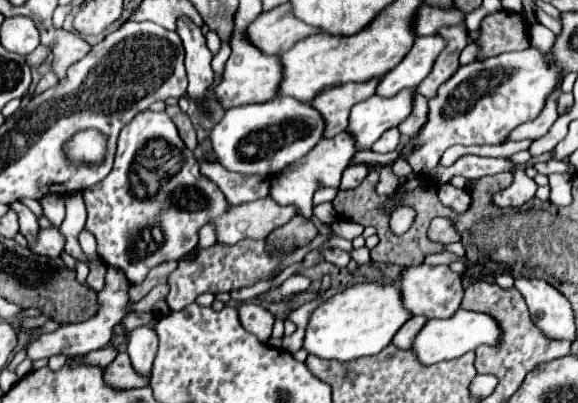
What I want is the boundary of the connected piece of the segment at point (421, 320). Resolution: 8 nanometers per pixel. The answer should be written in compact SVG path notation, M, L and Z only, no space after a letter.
M411 317L397 333L395 333L395 337L393 337L393 345L397 347L397 349L409 349L409 345L413 343L413 337L421 331L421 325L425 325L425 317Z

